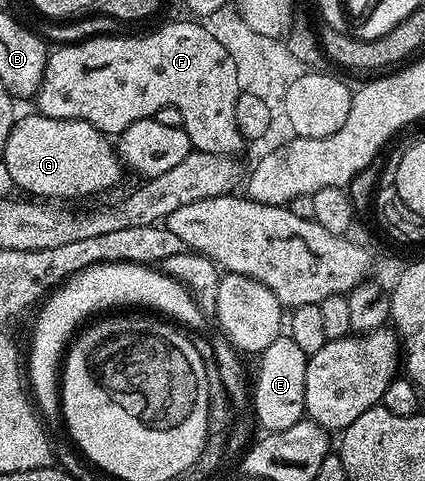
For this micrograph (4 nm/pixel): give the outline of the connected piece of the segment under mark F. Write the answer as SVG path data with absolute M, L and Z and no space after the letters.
M187 19L164 24L145 36L97 34L79 42L64 42L53 47L48 53L44 77L34 97L34 103L40 107L37 108L39 115L90 122L90 126L105 136L116 138L126 130L126 126L155 117L162 106L174 106L174 110L182 113L183 128L188 131L195 151L227 156L244 152L246 141L234 118L234 102L238 102L241 93L234 61L225 46L204 30L200 22Z

